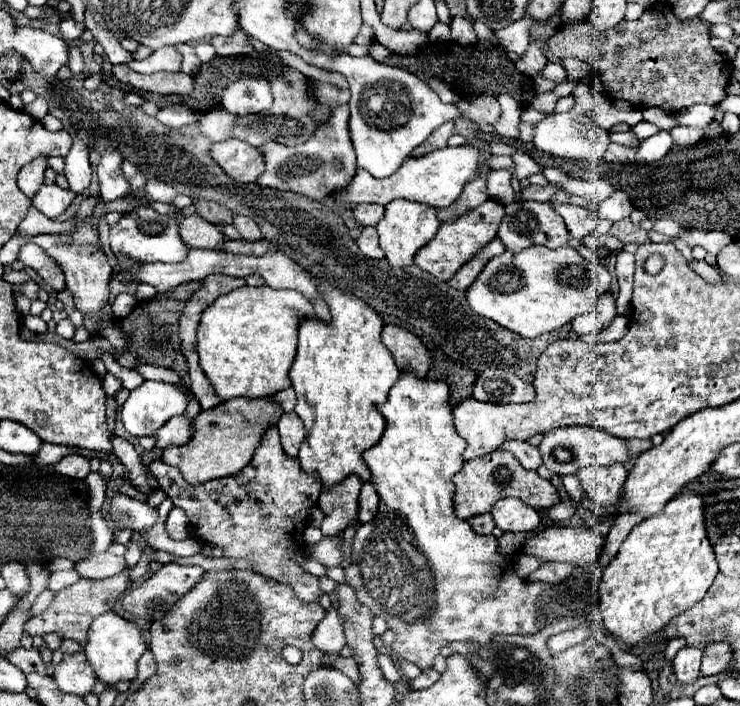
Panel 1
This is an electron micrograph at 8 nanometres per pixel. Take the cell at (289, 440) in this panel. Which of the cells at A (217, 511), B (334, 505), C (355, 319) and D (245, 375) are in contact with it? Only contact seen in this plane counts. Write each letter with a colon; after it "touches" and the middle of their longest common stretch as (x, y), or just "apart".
A: touches (281, 444)
B: apart
C: touches (304, 431)
D: apart

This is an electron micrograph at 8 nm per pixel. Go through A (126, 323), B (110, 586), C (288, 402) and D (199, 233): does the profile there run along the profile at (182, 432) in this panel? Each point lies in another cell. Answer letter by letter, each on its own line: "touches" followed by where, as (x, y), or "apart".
A: apart
B: apart
C: apart
D: apart

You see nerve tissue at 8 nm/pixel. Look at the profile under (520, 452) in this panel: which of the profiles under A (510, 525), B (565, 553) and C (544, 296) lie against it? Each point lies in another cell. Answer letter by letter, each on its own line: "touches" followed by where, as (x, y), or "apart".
A: apart
B: apart
C: apart

